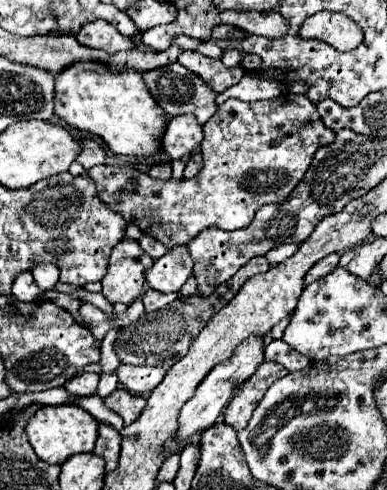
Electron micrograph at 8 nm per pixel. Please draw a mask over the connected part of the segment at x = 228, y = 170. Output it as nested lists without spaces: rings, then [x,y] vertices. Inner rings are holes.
[[[280,94],[272,100],[258,102],[242,102],[236,98],[226,100],[214,118],[204,124],[204,140],[202,140],[202,158],[204,166],[198,176],[190,180],[154,180],[144,172],[134,168],[118,168],[118,166],[92,166],[88,174],[96,182],[98,196],[106,202],[114,212],[122,214],[126,222],[140,224],[144,234],[152,234],[168,248],[184,246],[194,240],[206,228],[222,228],[222,230],[238,230],[246,228],[260,206],[272,202],[284,202],[288,194],[302,182],[308,166],[318,148],[334,142],[334,130],[326,128],[316,106],[304,98],[304,94]]]

